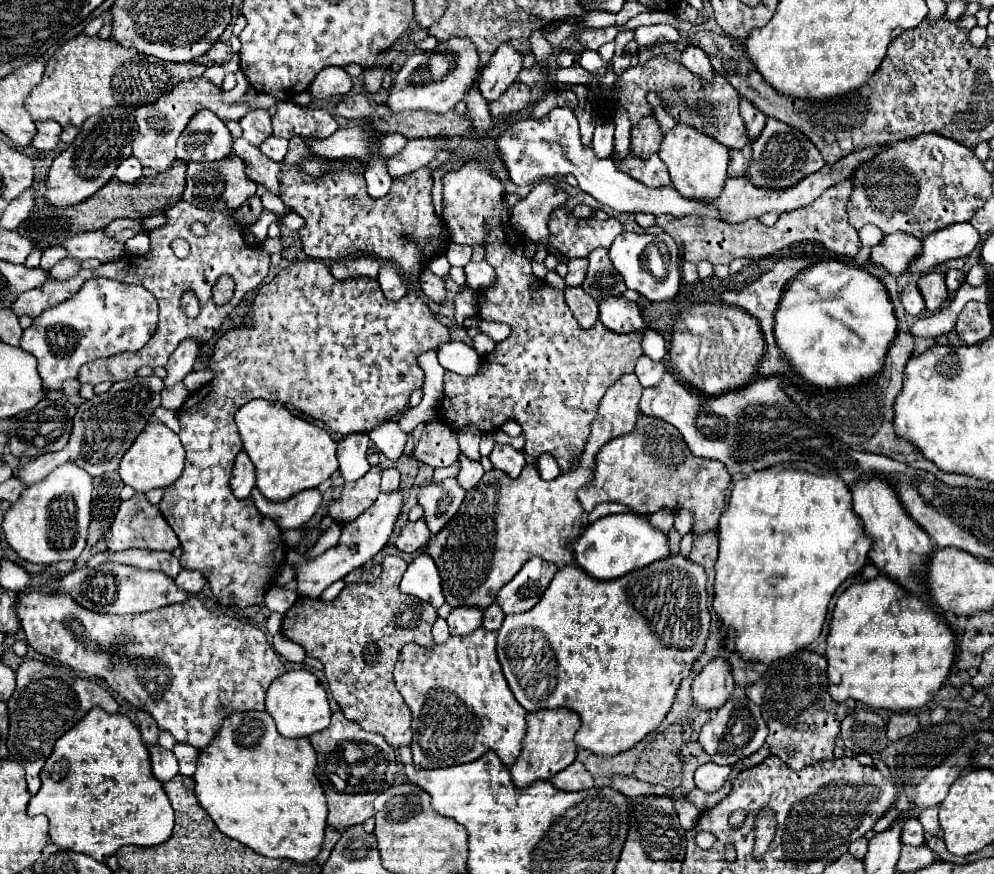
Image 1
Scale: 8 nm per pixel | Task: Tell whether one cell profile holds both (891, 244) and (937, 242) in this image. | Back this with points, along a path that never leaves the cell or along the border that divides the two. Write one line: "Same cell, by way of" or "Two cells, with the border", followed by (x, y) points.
Two cells, with the border (909, 272), (911, 264), (913, 262), (916, 262), (916, 259), (919, 259), (920, 255), (922, 254), (922, 240)

